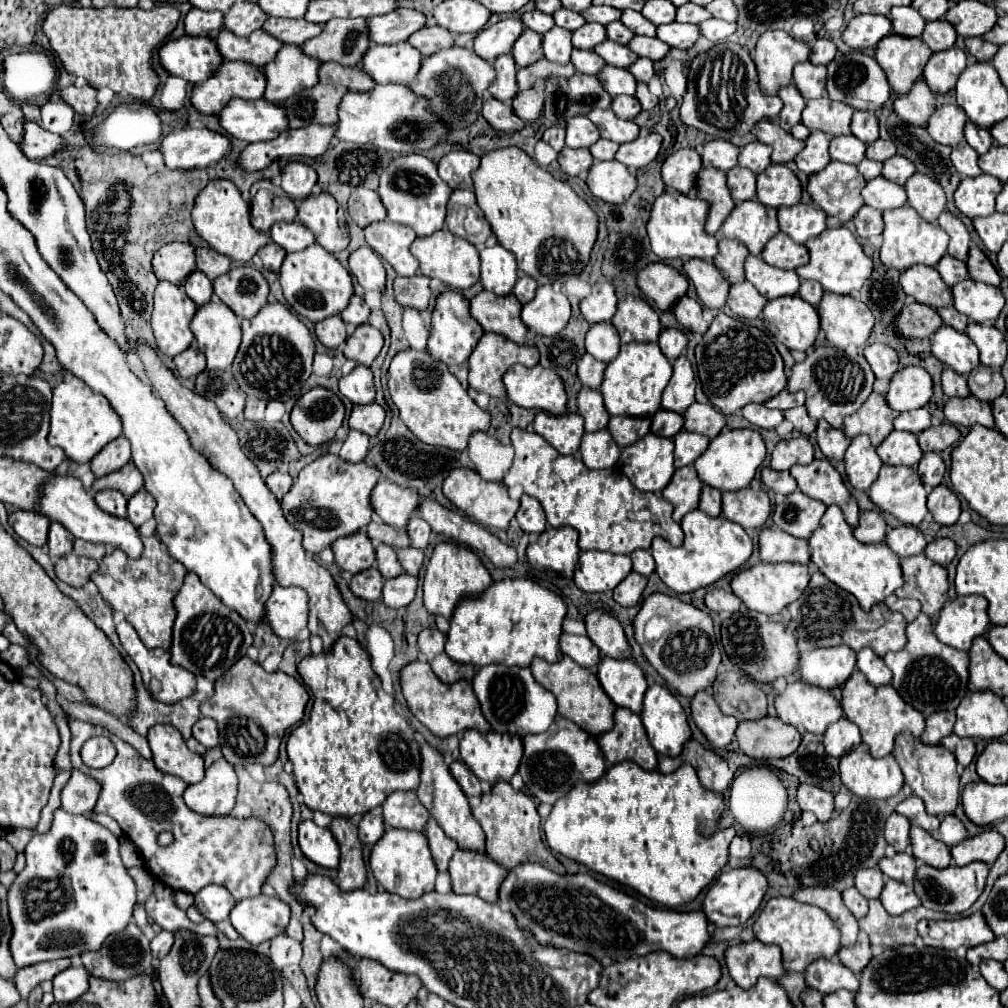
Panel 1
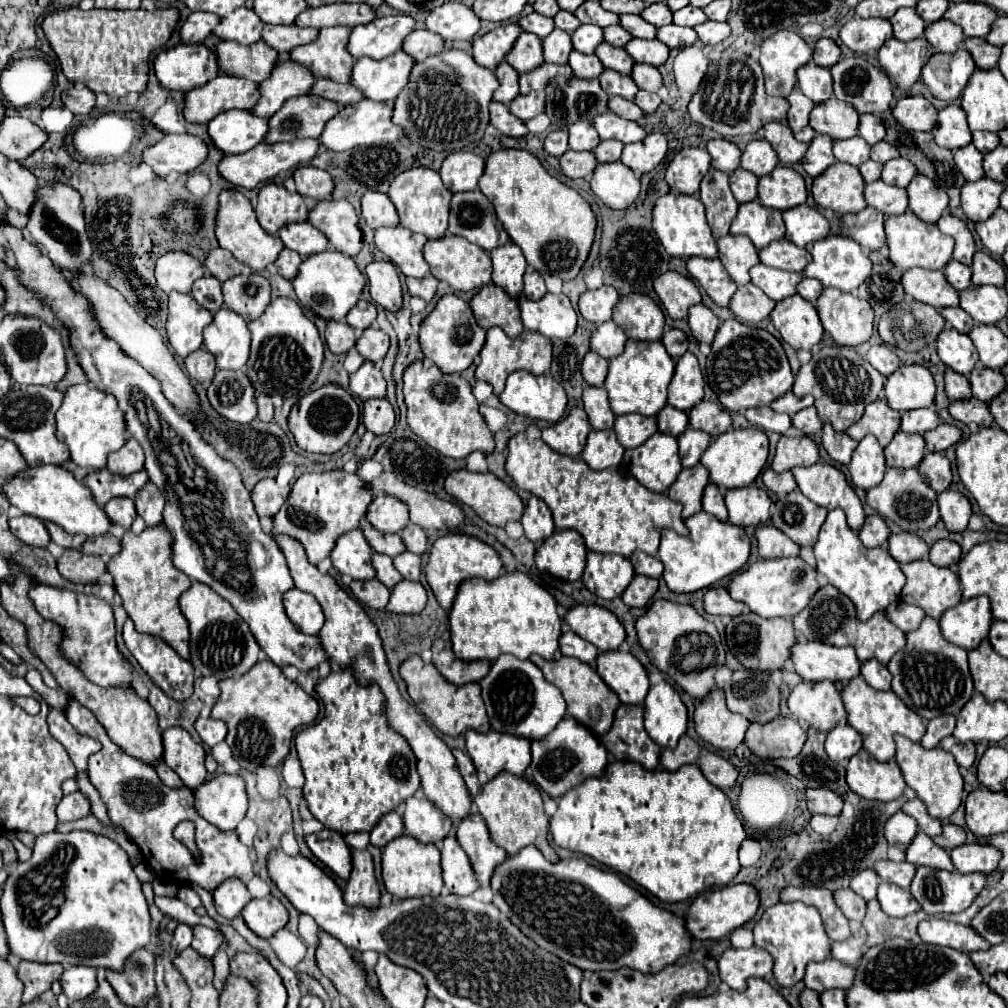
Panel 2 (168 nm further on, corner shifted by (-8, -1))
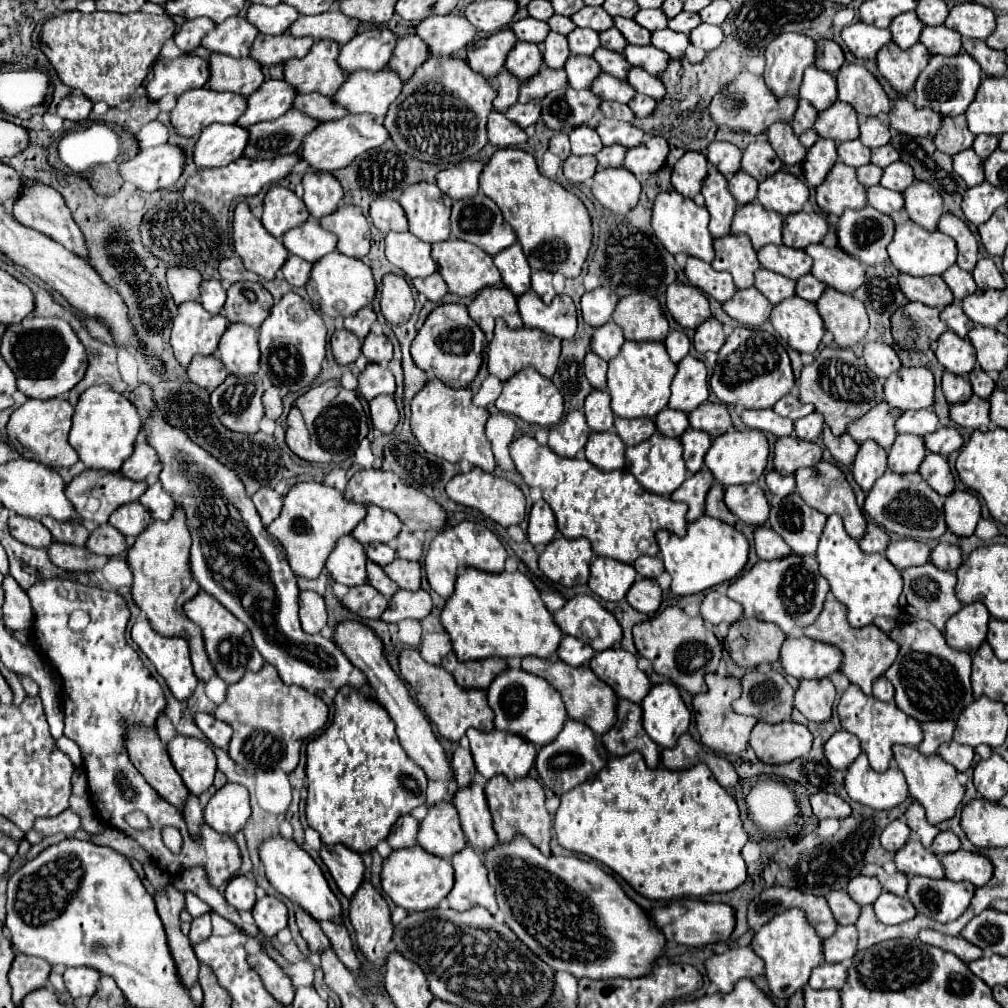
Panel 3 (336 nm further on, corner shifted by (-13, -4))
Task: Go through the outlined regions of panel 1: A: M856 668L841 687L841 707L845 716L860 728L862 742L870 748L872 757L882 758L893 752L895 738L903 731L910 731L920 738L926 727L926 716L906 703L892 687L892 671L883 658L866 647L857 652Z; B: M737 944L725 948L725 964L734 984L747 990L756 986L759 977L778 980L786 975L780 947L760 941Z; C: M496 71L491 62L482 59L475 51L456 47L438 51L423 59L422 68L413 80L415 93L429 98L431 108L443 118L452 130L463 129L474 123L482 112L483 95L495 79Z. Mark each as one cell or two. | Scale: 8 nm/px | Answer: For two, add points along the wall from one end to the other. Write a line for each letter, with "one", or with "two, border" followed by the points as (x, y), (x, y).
A: two, border (857, 670), (873, 684), (890, 684)
B: one
C: one

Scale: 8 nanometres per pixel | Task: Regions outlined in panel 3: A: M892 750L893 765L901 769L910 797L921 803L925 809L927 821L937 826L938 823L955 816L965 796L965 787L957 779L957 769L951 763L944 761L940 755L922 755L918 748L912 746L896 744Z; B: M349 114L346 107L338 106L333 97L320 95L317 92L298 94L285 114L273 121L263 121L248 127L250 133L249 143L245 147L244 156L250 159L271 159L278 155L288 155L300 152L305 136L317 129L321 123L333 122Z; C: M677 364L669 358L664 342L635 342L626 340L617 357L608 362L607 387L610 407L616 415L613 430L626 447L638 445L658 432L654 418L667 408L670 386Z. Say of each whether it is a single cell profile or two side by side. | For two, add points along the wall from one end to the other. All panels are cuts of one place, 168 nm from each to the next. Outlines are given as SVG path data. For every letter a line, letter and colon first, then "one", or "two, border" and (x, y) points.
A: one
B: two, border (293, 109), (301, 110), (320, 123)
C: two, border (616, 417), (648, 417), (653, 419)

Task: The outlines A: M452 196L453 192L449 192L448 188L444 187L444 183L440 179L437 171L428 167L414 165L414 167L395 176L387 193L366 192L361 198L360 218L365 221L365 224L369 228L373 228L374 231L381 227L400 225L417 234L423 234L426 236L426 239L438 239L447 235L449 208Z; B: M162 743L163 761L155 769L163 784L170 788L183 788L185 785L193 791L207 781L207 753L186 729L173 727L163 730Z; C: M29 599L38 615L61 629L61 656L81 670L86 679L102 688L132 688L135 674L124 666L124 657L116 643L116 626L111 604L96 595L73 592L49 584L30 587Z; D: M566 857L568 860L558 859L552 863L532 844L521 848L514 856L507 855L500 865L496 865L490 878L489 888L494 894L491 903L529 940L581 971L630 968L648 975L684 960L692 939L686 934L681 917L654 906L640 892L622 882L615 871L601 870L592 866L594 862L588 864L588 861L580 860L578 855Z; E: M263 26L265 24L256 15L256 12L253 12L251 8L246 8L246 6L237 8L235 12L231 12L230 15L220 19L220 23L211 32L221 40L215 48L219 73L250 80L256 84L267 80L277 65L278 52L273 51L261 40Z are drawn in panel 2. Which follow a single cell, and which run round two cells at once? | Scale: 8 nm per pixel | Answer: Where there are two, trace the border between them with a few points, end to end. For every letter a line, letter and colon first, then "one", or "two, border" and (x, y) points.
A: two, border (387, 193), (386, 195), (396, 210), (399, 224)
B: two, border (162, 761), (174, 772), (184, 784)
C: one
D: one
E: two, border (260, 40), (248, 45), (232, 40), (221, 41)

